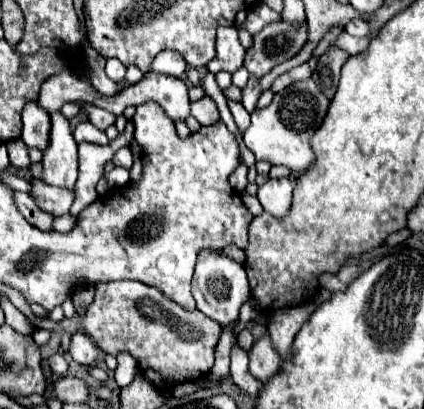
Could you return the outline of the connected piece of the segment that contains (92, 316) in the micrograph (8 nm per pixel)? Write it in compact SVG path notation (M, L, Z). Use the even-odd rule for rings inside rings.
M134 280L100 282L82 326L102 352L128 352L138 362L142 376L160 392L172 392L176 384L206 376L214 364L214 350L222 332L222 326L202 312L188 312L158 288Z

